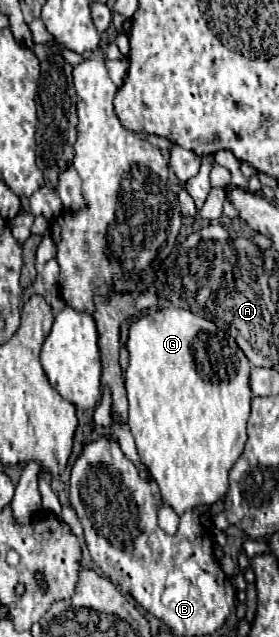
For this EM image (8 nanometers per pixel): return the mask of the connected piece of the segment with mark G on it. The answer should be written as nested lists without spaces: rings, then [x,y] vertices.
[[[158,309],[130,323],[128,369],[124,375],[128,391],[128,425],[136,439],[142,463],[158,481],[164,501],[182,515],[198,505],[214,505],[228,491],[228,471],[246,445],[246,421],[250,415],[250,363],[236,341],[212,321],[188,309]]]

